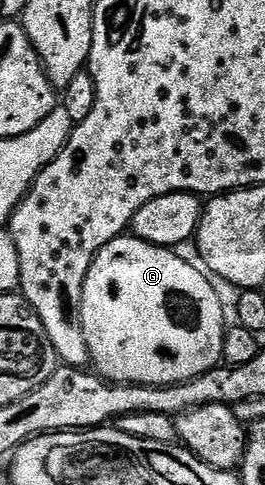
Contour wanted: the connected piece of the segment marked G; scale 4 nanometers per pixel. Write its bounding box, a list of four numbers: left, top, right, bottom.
[82,233,228,387]

